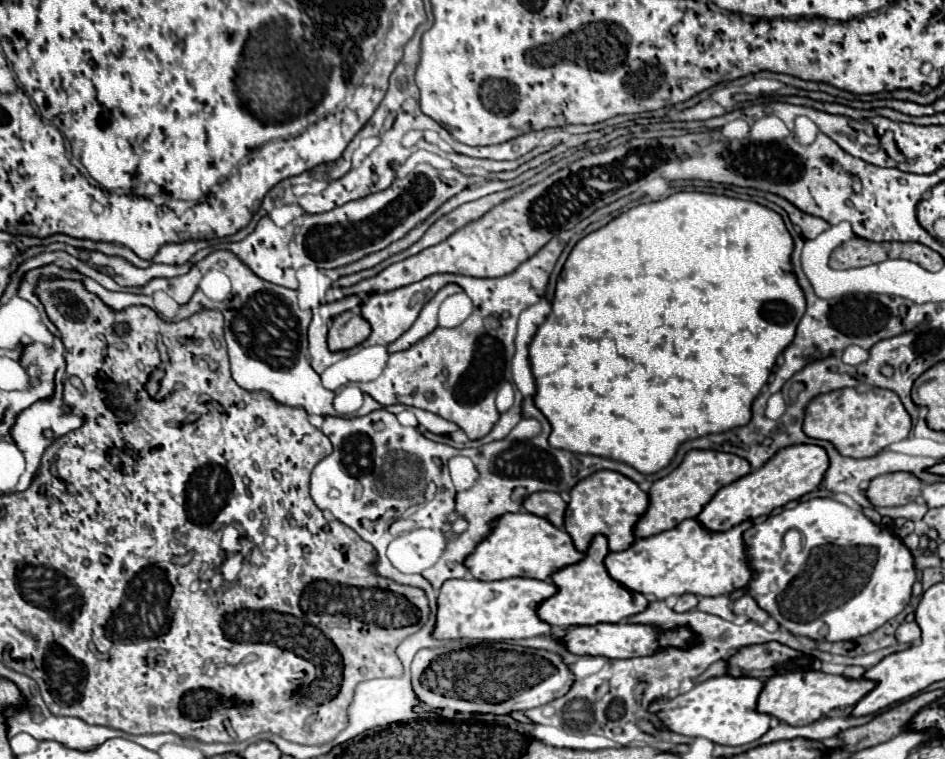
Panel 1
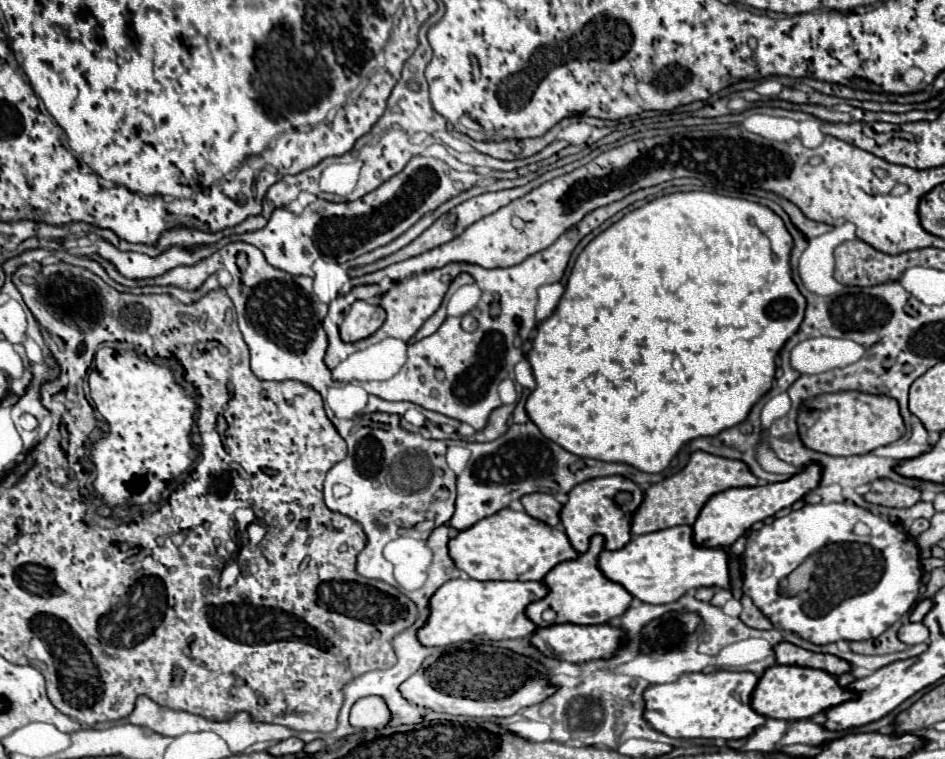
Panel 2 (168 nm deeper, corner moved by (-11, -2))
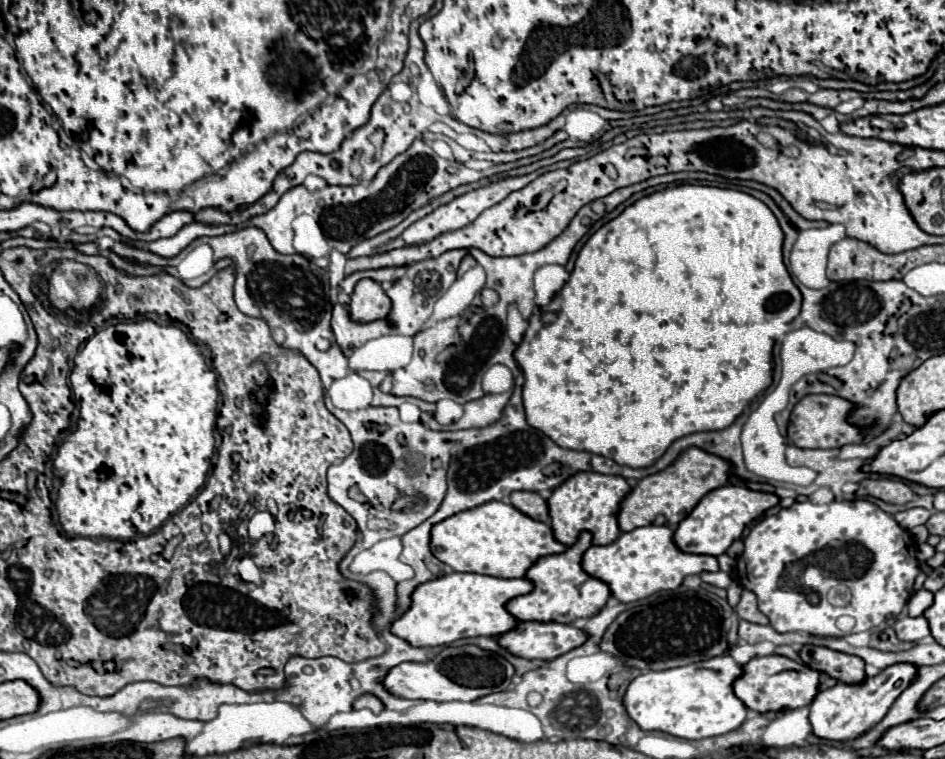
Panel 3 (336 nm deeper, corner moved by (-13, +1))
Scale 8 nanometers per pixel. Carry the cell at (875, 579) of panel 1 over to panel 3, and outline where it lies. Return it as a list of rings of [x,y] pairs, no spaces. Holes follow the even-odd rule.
[[[810,500],[806,502],[794,502],[790,508],[780,508],[778,512],[762,518],[760,522],[756,522],[756,526],[750,530],[750,534],[744,538],[744,552],[742,556],[738,558],[738,564],[736,564],[736,582],[746,588],[746,590],[752,590],[758,598],[758,608],[762,610],[762,614],[768,616],[770,620],[770,626],[776,630],[776,632],[808,632],[808,634],[816,634],[816,636],[844,636],[838,626],[836,626],[836,620],[840,616],[852,616],[856,620],[856,626],[852,632],[864,632],[864,630],[874,630],[876,626],[880,626],[882,622],[886,622],[888,618],[892,616],[898,616],[900,610],[906,606],[908,598],[912,596],[914,592],[914,580],[920,572],[918,568],[918,560],[916,560],[916,546],[918,542],[914,540],[914,536],[904,530],[890,514],[886,514],[884,510],[880,510],[876,504],[868,502],[868,500],[834,500],[830,504],[814,504]]]

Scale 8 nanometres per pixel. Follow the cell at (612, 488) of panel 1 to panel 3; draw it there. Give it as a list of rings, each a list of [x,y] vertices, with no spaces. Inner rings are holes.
[[[578,472],[570,476],[562,486],[558,486],[550,500],[550,516],[552,516],[552,530],[554,538],[566,546],[572,546],[578,540],[578,534],[588,530],[594,534],[592,544],[610,544],[616,542],[620,532],[618,526],[618,510],[620,502],[632,492],[628,482],[622,476],[606,476],[598,472]]]

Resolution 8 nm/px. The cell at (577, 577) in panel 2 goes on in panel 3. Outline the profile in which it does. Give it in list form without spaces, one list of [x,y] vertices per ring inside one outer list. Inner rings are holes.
[[[582,532],[578,542],[566,548],[566,552],[540,558],[526,572],[526,578],[534,582],[534,590],[530,594],[512,598],[506,606],[508,612],[520,622],[538,620],[538,622],[562,622],[562,624],[570,624],[578,618],[592,618],[594,614],[598,614],[606,606],[612,594],[602,580],[586,574],[582,568],[582,556],[590,546],[592,546],[592,534]]]

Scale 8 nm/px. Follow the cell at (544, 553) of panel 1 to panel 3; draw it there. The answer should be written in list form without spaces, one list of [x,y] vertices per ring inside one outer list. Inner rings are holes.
[[[486,502],[442,520],[432,528],[430,548],[440,562],[456,572],[476,572],[498,578],[524,578],[534,562],[566,550],[566,546],[554,538],[552,526],[532,520],[504,502]]]

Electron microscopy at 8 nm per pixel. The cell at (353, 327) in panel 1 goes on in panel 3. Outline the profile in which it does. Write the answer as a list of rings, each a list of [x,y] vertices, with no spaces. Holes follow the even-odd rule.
[[[360,280],[352,292],[350,318],[354,322],[366,324],[386,318],[388,312],[390,312],[390,298],[384,294],[380,284],[374,280]]]

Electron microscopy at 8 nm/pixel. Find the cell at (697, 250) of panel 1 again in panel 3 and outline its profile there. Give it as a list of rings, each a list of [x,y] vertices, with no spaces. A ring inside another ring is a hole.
[[[684,184],[664,188],[636,200],[618,218],[610,220],[590,236],[576,258],[570,280],[548,306],[536,308],[528,320],[530,326],[524,340],[514,352],[514,358],[526,378],[522,398],[528,424],[542,430],[560,448],[600,454],[630,468],[652,466],[664,456],[674,440],[686,434],[728,428],[742,410],[772,384],[772,348],[776,340],[788,332],[790,322],[798,316],[802,306],[802,294],[792,282],[782,258],[782,244],[784,232],[772,210],[758,198],[740,190]]]

